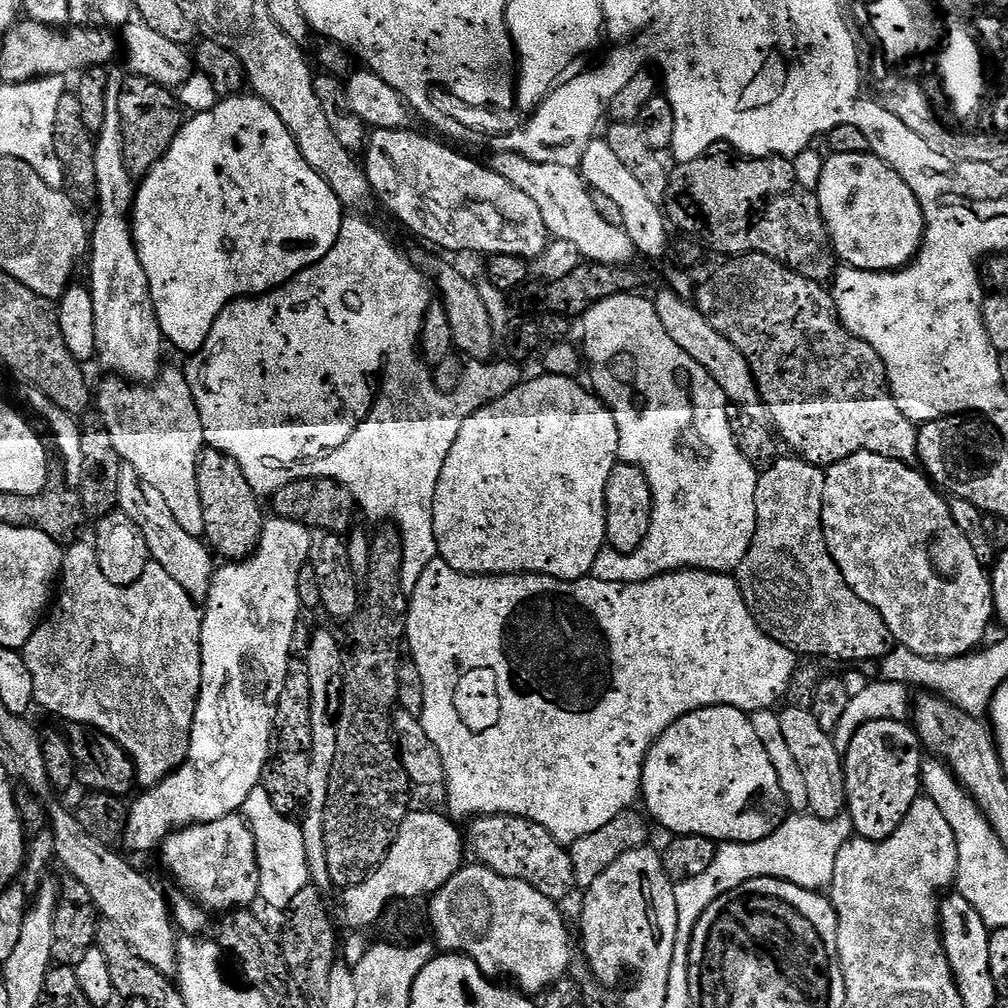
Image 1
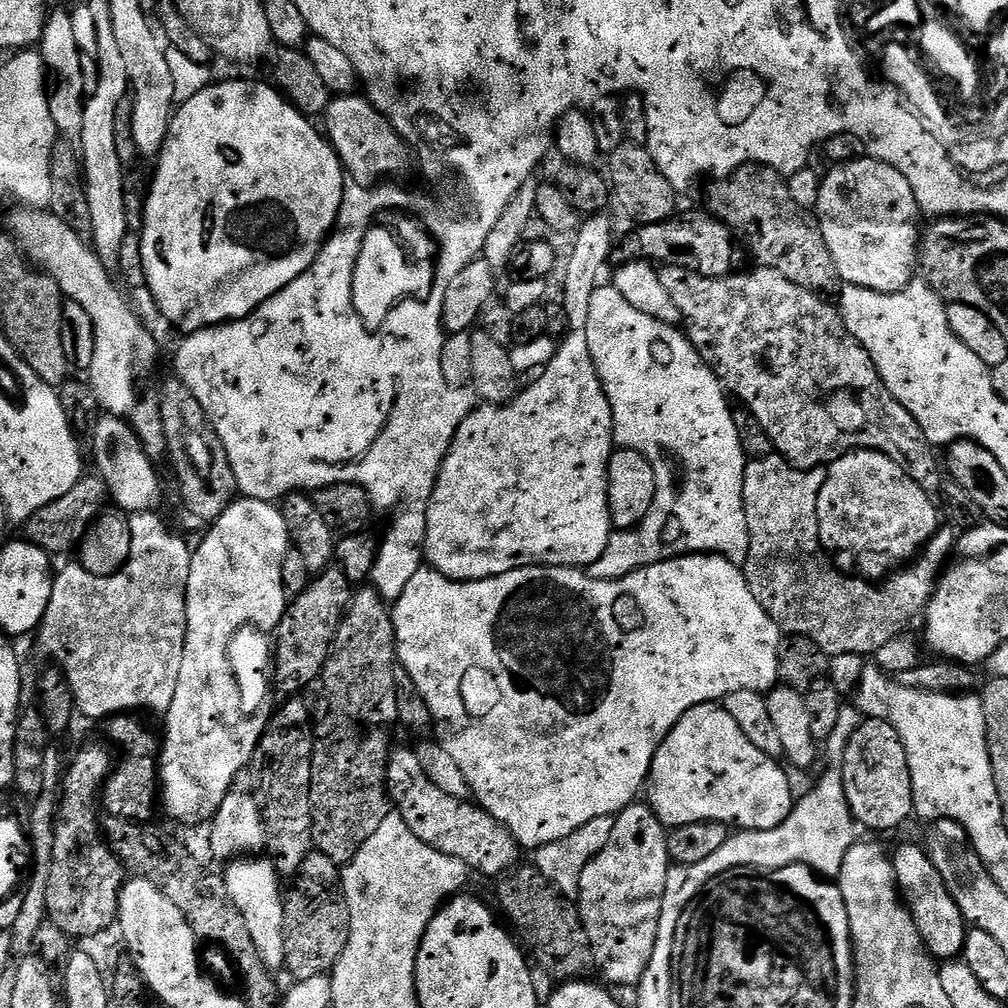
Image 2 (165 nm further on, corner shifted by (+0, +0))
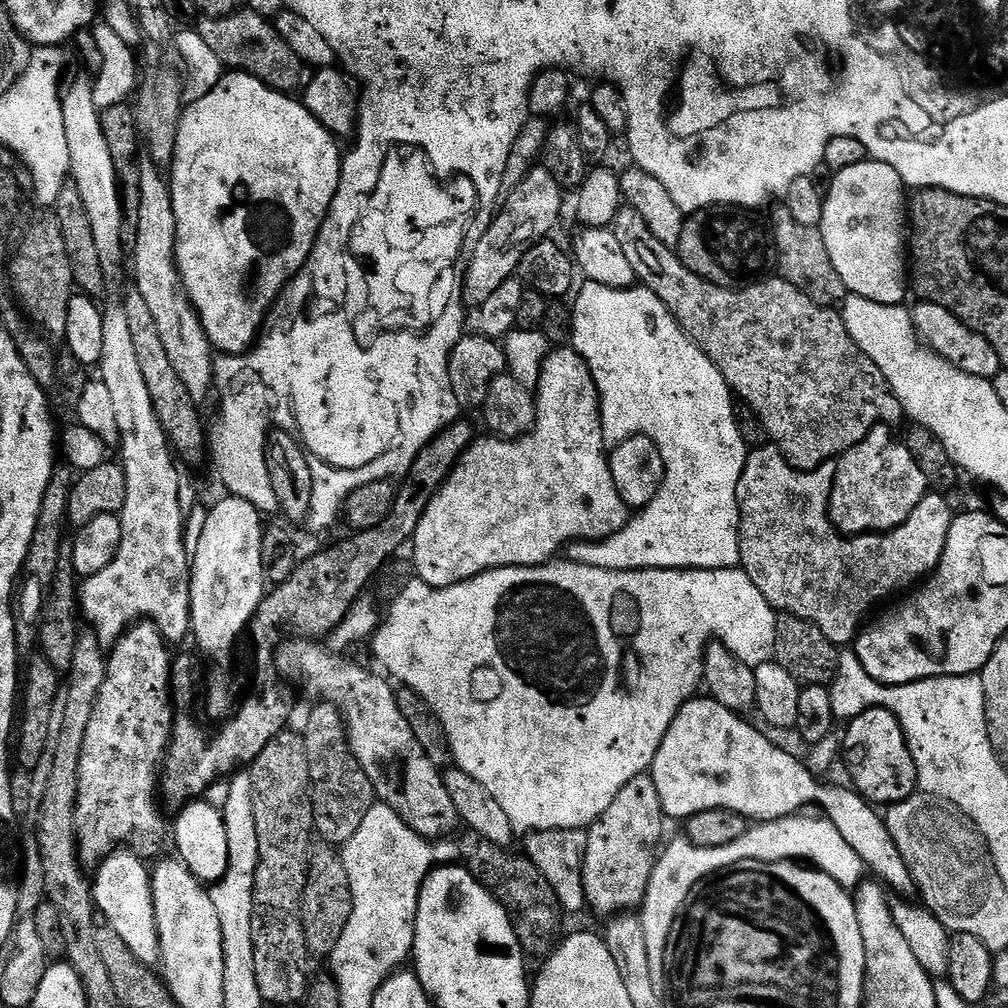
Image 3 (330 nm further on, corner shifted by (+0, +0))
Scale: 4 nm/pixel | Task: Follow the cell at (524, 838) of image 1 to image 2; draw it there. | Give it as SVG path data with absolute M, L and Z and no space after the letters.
M396 750L389 757L388 795L395 811L399 812L406 826L414 830L414 835L422 838L426 846L450 854L450 858L458 858L473 873L500 878L521 863L522 849L512 837L512 831L471 799L450 798L450 794L438 790L438 786L426 778L426 770L422 770L415 751Z

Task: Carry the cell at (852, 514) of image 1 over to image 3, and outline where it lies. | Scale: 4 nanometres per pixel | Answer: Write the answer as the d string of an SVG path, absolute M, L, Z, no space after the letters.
M880 424L839 457L828 516L833 526L846 536L894 530L902 526L902 522L914 514L918 502L929 495L926 474L918 470L918 462L914 462L907 443L903 439L896 440L892 432L895 431L889 425Z

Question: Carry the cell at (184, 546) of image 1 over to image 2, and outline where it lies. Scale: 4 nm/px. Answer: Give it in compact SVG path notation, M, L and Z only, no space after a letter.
M101 415L100 421L91 429L92 456L96 459L95 471L108 487L111 503L125 514L150 512L159 509L160 476L156 473L153 457L144 449L144 444L127 420L121 416Z

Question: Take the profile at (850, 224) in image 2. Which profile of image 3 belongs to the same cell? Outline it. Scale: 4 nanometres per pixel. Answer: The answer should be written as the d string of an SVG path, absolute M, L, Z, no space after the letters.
M874 159L858 162L858 166L850 166L846 170L835 173L831 177L827 192L824 193L824 209L822 210L822 222L820 223L820 233L826 242L826 251L830 254L830 262L834 262L834 270L838 270L838 278L848 287L849 293L853 296L861 296L870 302L879 304L899 304L903 305L904 295L910 292L910 264L906 259L906 185L904 179L886 162L878 162Z

